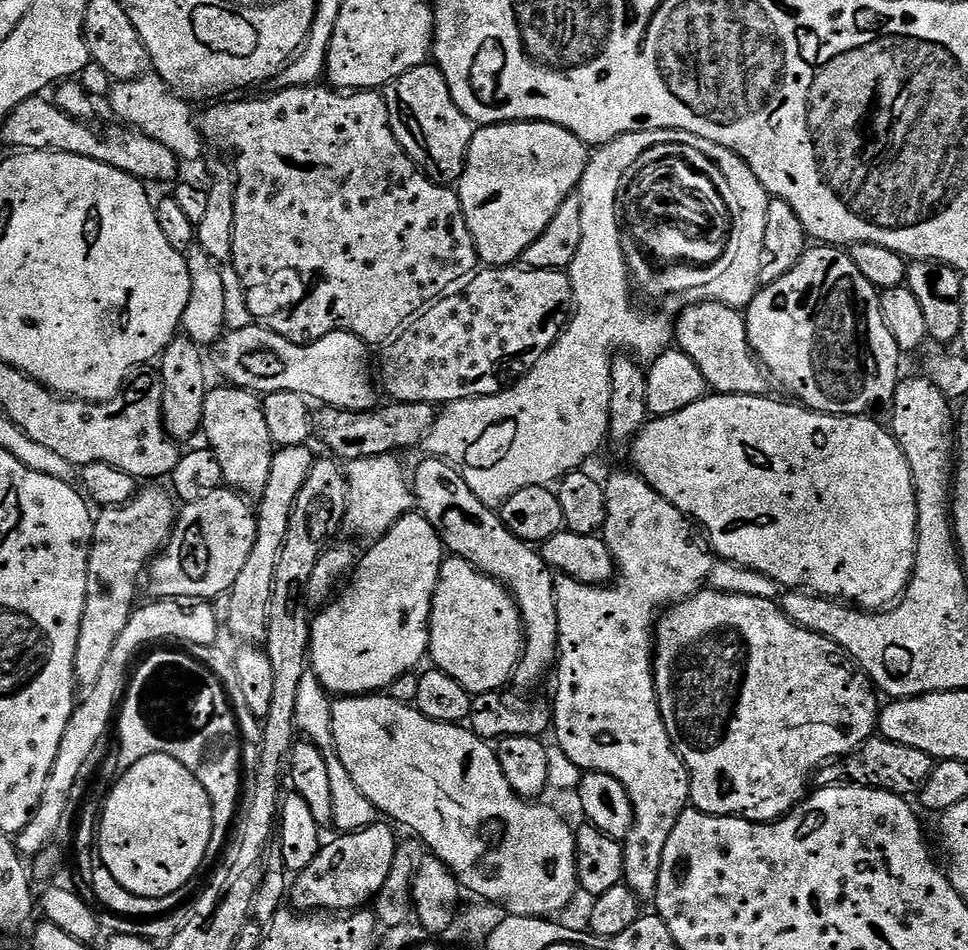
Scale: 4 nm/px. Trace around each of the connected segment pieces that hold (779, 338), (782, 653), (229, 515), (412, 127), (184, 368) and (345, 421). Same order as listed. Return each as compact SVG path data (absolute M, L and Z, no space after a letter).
M812 246L805 252L804 256L790 270L790 274L782 274L773 284L765 284L757 291L746 309L748 321L748 341L755 352L757 360L764 365L769 377L776 380L789 392L789 397L795 398L803 407L812 409L813 412L828 412L831 416L863 416L871 413L871 408L879 404L891 405L892 395L896 392L896 385L901 379L900 359L902 353L898 342L894 342L894 334L890 334L886 326L886 318L882 318L882 306L880 305L880 292L868 281L866 274L858 270L858 266L852 261L851 255L840 246Z
M708 586L694 593L690 598L672 605L657 619L654 629L654 655L652 676L656 679L656 697L666 726L670 742L688 771L688 791L691 807L711 816L741 816L743 820L753 820L755 824L770 824L773 820L787 816L809 791L808 780L825 764L848 756L863 746L877 731L881 705L876 704L877 689L872 679L864 673L859 664L835 644L817 632L798 626L784 613L783 607L775 599L767 596L747 596L718 592Z
M221 486L218 490L214 490L214 494L209 494L198 502L183 505L176 517L172 537L150 565L150 580L152 576L155 595L160 598L185 596L191 600L211 601L223 597L231 592L238 574L242 574L242 566L246 566L246 558L250 558L250 550L254 550L255 537L256 513L253 505L241 493L227 486Z
M429 62L402 74L386 85L382 95L390 114L390 130L394 130L394 138L405 154L436 183L455 185L464 173L474 125L458 110L458 102L450 98L450 86L446 86L439 66Z
M180 334L168 343L158 360L158 371L162 378L164 393L162 394L162 414L164 429L177 442L185 442L202 428L202 410L206 402L206 394L210 387L208 372L204 369L204 356L201 345L191 337Z
M388 402L385 408L376 406L366 412L347 412L345 409L320 406L313 411L312 430L315 439L320 439L333 452L329 452L333 457L351 462L371 456L400 454L403 448L423 445L437 415L437 405L422 402Z

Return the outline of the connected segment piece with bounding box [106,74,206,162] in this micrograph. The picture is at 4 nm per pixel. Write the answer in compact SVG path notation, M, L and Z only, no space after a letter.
M145 74L137 80L121 80L111 85L106 102L112 107L117 121L131 126L144 135L170 146L181 162L196 160L204 152L206 141L198 127L197 117L192 117L193 105L183 96L177 96L161 76Z

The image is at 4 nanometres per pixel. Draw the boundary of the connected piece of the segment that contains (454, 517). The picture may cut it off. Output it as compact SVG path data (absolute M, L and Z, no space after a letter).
M429 455L428 460L424 460L416 468L416 473L413 471L410 476L410 483L412 486L412 495L418 501L418 512L419 515L427 518L428 521L434 525L437 532L440 533L440 538L444 542L444 547L449 553L453 556L460 556L466 562L470 562L476 567L480 572L486 573L488 576L492 576L496 580L500 581L509 592L512 593L516 598L516 605L520 607L520 617L524 619L524 653L520 656L520 661L516 667L516 674L514 677L514 684L517 684L520 688L532 688L544 675L551 673L553 671L554 665L558 660L558 653L560 650L560 643L558 642L558 606L556 605L556 576L554 575L553 569L548 567L548 564L545 562L543 555L533 545L527 544L522 538L518 538L514 535L512 531L509 530L506 525L500 521L500 513L495 508L489 508L487 504L483 504L482 501L476 497L474 490L472 489L471 484L464 479L464 473L459 472L457 468L448 463L447 460L439 457Z

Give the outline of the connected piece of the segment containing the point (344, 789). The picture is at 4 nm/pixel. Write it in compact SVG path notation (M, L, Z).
M312 671L302 674L302 682L298 686L298 702L294 705L296 727L318 750L322 750L322 758L326 758L326 767L330 774L330 790L334 797L334 828L337 833L361 832L364 828L377 823L378 813L374 802L354 786L354 778L350 778L346 766L342 766L342 758L338 758L338 750L334 746L334 714L330 694L318 682Z

